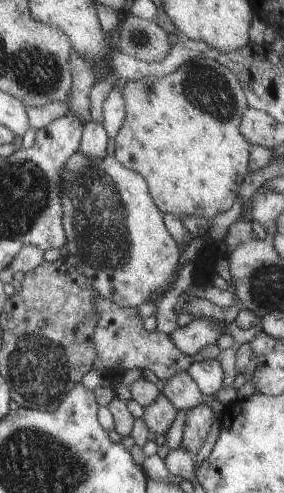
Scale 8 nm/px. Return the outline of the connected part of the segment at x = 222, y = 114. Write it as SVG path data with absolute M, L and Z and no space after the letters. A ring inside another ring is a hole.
M200 58L200 60L191 60L189 64L184 66L178 66L176 70L172 71L172 74L166 74L166 76L160 76L160 78L152 78L150 76L140 78L140 80L126 81L122 90L122 98L124 98L124 120L120 129L116 132L114 138L114 160L120 162L126 170L132 170L136 174L140 174L146 182L149 190L150 197L153 204L158 208L161 214L170 213L174 217L182 220L183 216L193 216L201 220L204 224L212 220L217 214L223 213L232 206L234 200L236 200L239 186L244 180L247 172L250 170L250 158L249 151L251 145L240 135L239 123L241 115L247 108L244 92L236 80L236 76L228 70L228 68L218 64L216 60L210 60L210 58Z

